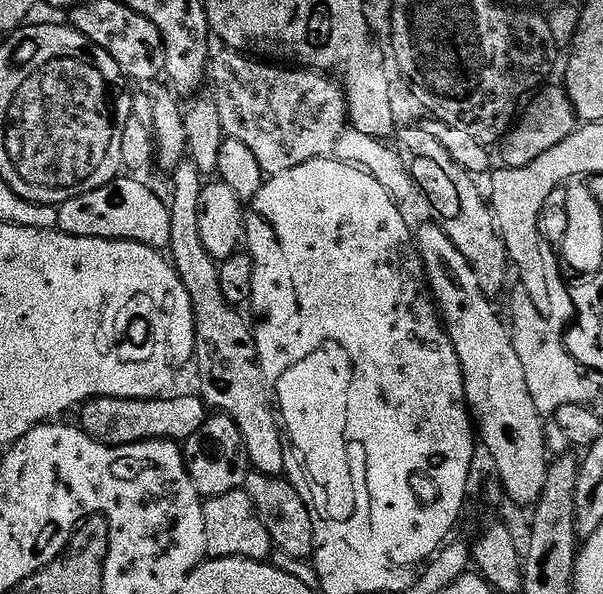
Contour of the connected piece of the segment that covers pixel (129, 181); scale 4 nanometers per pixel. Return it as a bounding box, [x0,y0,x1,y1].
[56,175,172,251]

